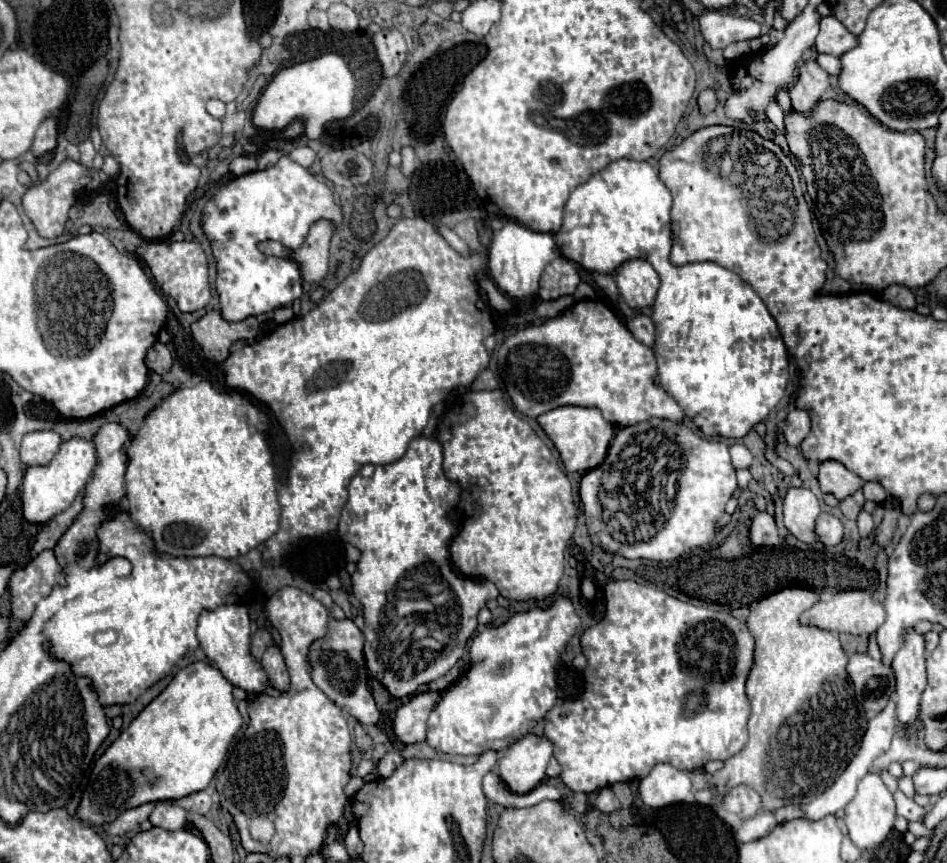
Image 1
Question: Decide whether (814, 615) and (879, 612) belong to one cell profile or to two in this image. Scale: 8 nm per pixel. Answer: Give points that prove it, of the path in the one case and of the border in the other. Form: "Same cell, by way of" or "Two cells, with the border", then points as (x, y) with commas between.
Same cell, by way of (847, 611)

